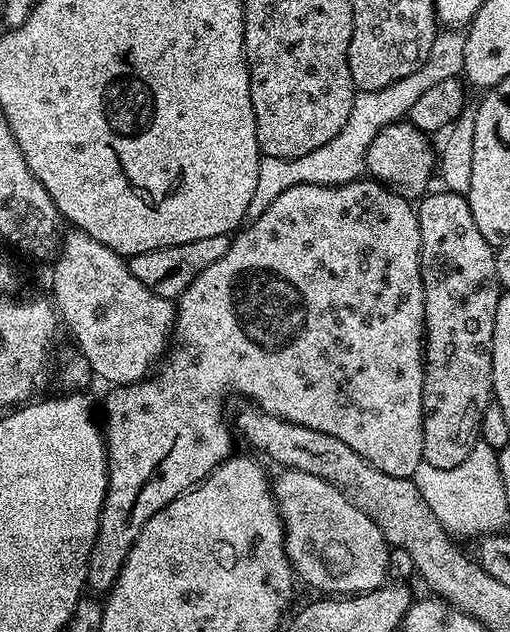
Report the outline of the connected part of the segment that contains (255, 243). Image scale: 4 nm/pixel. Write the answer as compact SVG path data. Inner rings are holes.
M360 178L349 182L348 184L338 184L337 186L317 186L316 184L302 184L301 186L293 186L289 190L285 190L285 194L281 194L272 202L265 210L265 214L261 214L256 220L250 221L232 239L229 250L225 250L225 254L221 254L221 258L217 258L217 262L213 262L213 266L208 266L206 270L201 270L201 274L197 274L197 278L193 278L193 282L186 288L180 296L177 297L175 304L175 327L173 329L173 339L170 341L169 347L165 355L160 359L157 370L152 371L147 379L139 381L138 384L124 384L115 386L110 389L111 393L103 400L103 420L101 416L101 431L103 439L107 446L107 493L105 494L105 502L103 509L99 515L99 533L95 539L95 545L91 551L91 562L87 565L87 583L86 587L95 594L106 594L110 592L111 587L117 582L117 578L121 574L121 566L125 562L125 558L129 554L129 550L133 546L133 542L137 538L139 531L145 526L145 522L149 522L149 518L153 518L153 514L157 514L157 510L161 510L169 502L173 502L173 498L177 498L183 492L190 492L196 484L203 483L203 480L210 472L219 464L224 464L232 455L231 436L232 429L223 421L223 403L226 402L227 396L231 396L236 392L239 396L244 396L244 401L250 402L254 407L265 410L269 414L273 414L282 420L296 424L297 426L307 426L309 430L321 430L321 434L333 434L333 438L341 438L341 442L345 442L345 446L349 446L349 450L353 450L357 454L361 454L361 458L365 458L377 470L381 470L385 474L393 474L397 478L414 477L415 471L419 464L424 463L423 458L423 366L425 363L425 298L423 297L423 283L421 282L421 262L419 261L419 251L421 250L421 230L419 229L419 213L416 205L408 200L406 196L400 196L398 192L387 187L386 184L379 183L374 178Z

